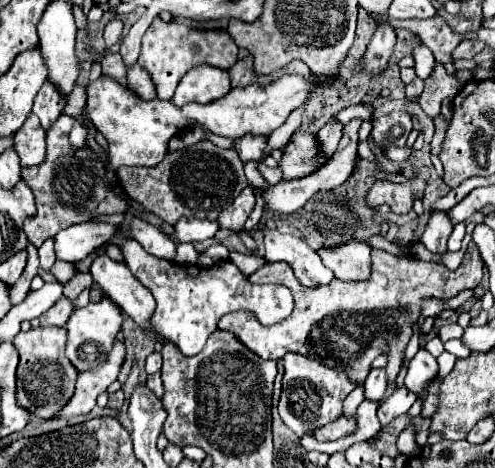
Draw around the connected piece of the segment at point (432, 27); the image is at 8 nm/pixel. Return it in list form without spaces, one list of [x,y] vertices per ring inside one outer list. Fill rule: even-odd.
[[[429,17],[429,19],[411,19],[411,21],[397,21],[390,18],[387,23],[391,23],[395,29],[409,29],[413,33],[417,33],[421,37],[421,41],[433,51],[435,59],[443,65],[447,65],[447,73],[454,76],[455,67],[449,63],[451,61],[451,53],[457,47],[457,43],[463,39],[457,33],[451,31],[451,27],[439,17]]]

